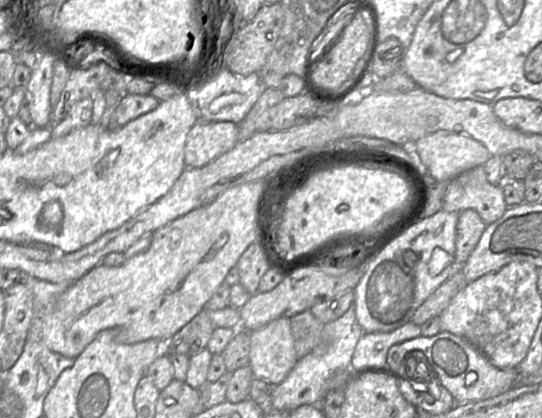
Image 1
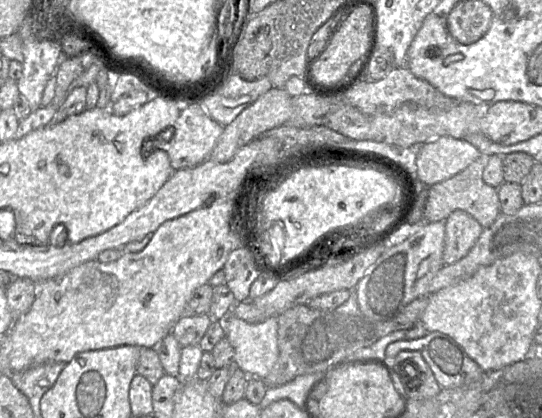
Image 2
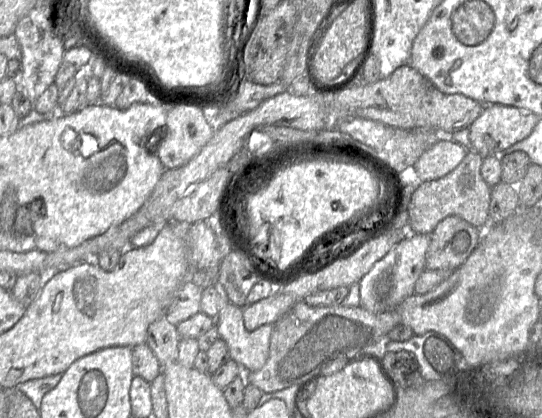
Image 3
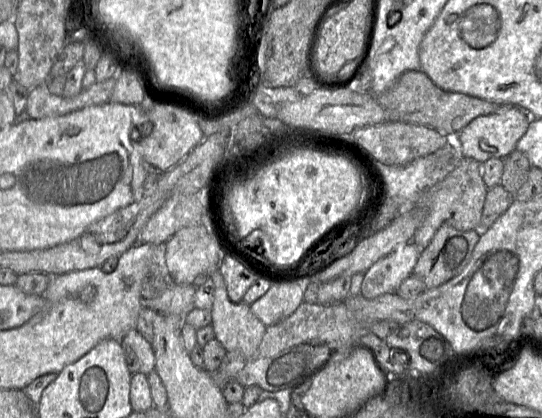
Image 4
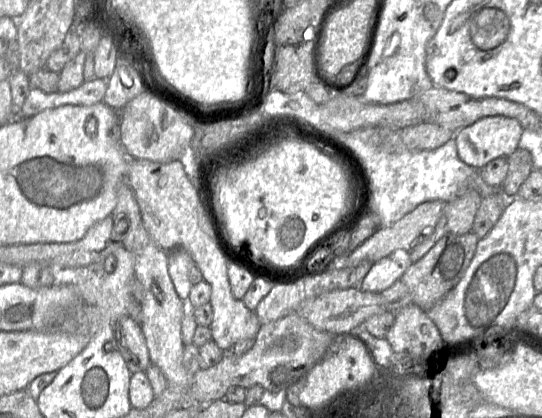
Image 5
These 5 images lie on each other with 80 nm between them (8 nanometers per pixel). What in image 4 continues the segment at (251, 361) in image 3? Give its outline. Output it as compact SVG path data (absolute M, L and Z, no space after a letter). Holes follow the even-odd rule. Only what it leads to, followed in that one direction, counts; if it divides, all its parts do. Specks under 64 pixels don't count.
M219 272L209 275L215 286L214 301L211 308L215 338L228 351L240 351L246 359L251 358L258 349L266 326L254 315L250 305L233 303L227 294L225 281Z

